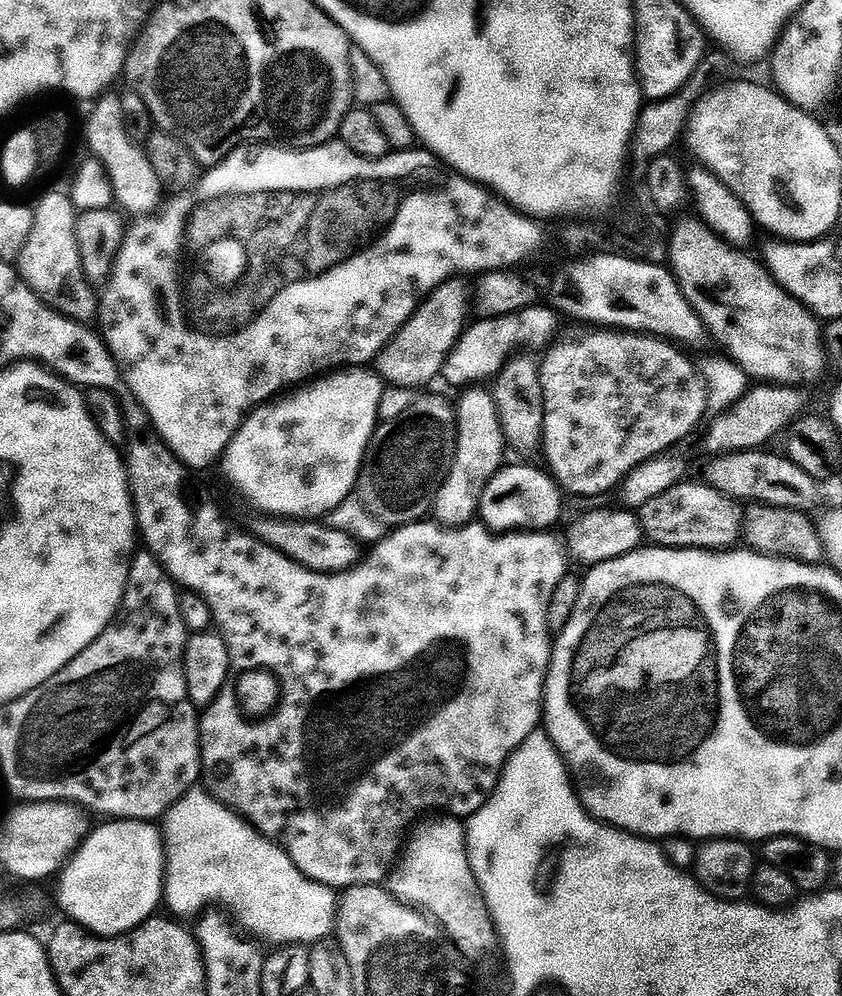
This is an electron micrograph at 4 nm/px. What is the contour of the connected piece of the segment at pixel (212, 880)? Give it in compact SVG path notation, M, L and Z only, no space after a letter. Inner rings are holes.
M193 790L182 797L162 820L167 869L164 874L166 908L176 918L199 917L211 904L221 904L236 915L235 923L245 933L253 932L255 939L269 940L272 946L304 944L331 937L336 923L338 896L327 884L319 884L298 870L279 843L263 836L243 816L220 803L204 790Z

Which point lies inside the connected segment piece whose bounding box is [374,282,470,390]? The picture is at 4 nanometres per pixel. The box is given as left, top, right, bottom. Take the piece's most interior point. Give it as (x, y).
(416, 354)

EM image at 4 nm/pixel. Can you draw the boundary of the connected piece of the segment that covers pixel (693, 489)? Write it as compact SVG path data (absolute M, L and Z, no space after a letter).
M679 482L638 509L641 530L653 545L661 548L706 548L728 550L742 536L742 520L729 497L703 482Z

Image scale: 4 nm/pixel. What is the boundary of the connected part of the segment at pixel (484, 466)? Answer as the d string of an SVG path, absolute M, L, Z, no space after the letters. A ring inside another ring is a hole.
M472 386L465 392L456 406L457 442L455 460L448 472L443 486L436 492L433 500L433 517L441 527L464 527L476 516L482 489L489 484L490 478L503 467L504 448L508 443L504 439L499 414L493 393Z

